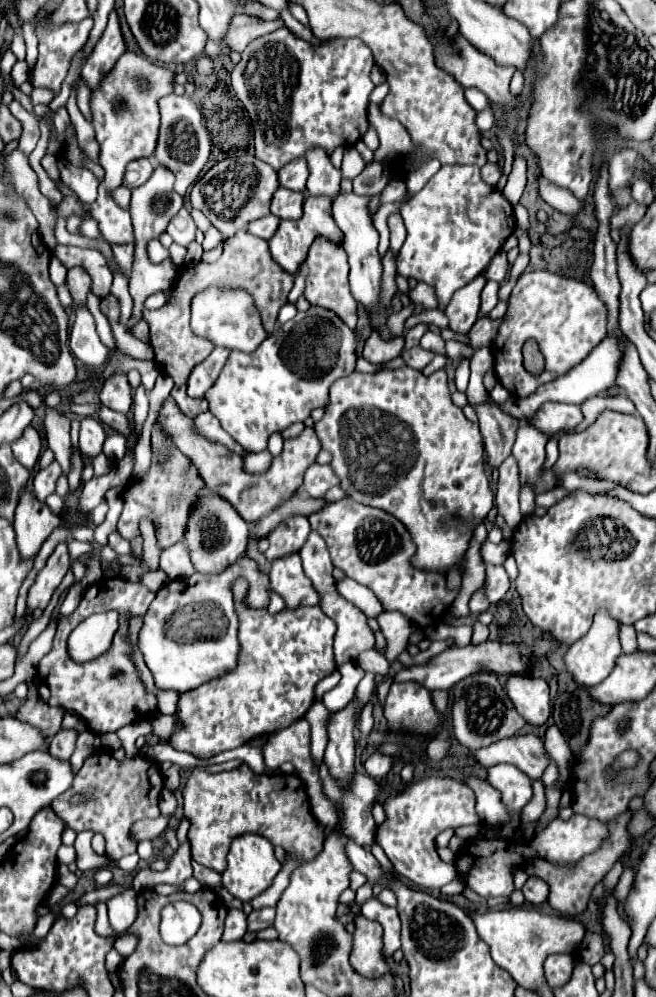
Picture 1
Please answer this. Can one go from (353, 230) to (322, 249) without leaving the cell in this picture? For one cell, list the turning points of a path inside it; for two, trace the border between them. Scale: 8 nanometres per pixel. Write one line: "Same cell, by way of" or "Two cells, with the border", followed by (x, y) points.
Two cells, with the border (343, 246), (343, 249), (346, 251), (348, 257), (348, 282), (350, 283), (350, 290), (353, 294), (353, 297), (358, 302)

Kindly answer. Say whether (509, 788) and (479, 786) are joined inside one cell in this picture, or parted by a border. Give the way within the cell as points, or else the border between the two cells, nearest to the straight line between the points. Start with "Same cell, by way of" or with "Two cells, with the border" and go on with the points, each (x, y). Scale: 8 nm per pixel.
Two cells, with the border (486, 780), (495, 789), (499, 790), (501, 801), (504, 808), (507, 808), (507, 813), (510, 817), (507, 826), (499, 828)

